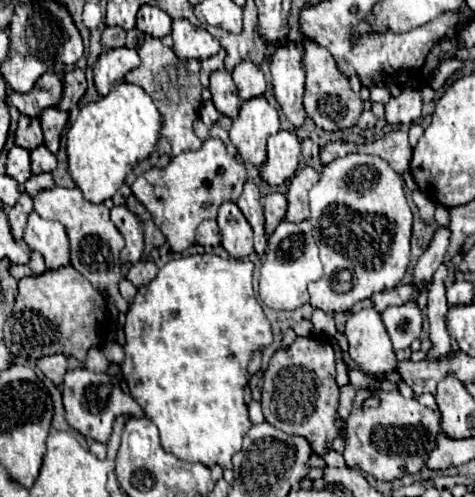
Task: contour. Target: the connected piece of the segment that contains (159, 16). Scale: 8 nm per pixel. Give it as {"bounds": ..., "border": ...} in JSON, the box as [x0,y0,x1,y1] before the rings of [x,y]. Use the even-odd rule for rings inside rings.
{"bounds":[136,5,172,39],"border":[[[142,5],[140,11],[138,11],[136,29],[142,31],[144,35],[162,39],[162,37],[166,37],[166,35],[172,33],[172,19],[160,7]]]}

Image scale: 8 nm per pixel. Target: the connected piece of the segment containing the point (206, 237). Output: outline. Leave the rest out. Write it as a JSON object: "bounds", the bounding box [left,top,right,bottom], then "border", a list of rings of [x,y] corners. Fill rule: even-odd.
{"bounds":[196,219,220,251],"border":[[[214,219],[202,221],[196,229],[196,243],[202,245],[206,251],[212,251],[214,247],[220,245],[220,231]]]}

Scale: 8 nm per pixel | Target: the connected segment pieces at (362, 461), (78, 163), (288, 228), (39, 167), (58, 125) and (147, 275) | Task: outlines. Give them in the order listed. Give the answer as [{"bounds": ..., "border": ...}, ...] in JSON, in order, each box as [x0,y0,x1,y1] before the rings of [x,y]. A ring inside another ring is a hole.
[{"bounds":[344,389,440,481],"border":[[[358,389],[350,417],[346,419],[346,449],[344,459],[348,467],[358,467],[360,471],[372,475],[380,481],[394,481],[404,475],[412,475],[424,467],[428,453],[436,447],[436,435],[440,433],[440,423],[434,425],[434,413],[430,413],[416,399],[406,399],[400,391],[380,391],[378,407],[364,407],[364,401],[372,393]]]},{"bounds":[66,83,162,203],"border":[[[120,83],[100,101],[84,105],[66,135],[68,173],[84,199],[90,203],[108,201],[132,167],[154,151],[160,125],[162,117],[150,95],[130,83]]]},{"bounds":[260,221,322,311],"border":[[[282,221],[278,229],[268,237],[266,255],[260,269],[260,299],[264,301],[264,305],[274,311],[298,309],[308,303],[308,283],[318,281],[320,277],[322,261],[318,257],[318,247],[312,239],[310,221]]]},{"bounds":[30,145,56,175],"border":[[[38,145],[36,149],[30,151],[30,161],[32,161],[32,175],[50,173],[56,169],[56,157],[44,145]]]},{"bounds":[40,107,68,153],"border":[[[56,107],[44,109],[44,113],[40,115],[40,125],[42,125],[42,131],[44,131],[44,145],[46,145],[52,153],[58,151],[60,133],[62,133],[66,121],[68,121],[68,113],[66,113],[66,111],[60,111],[60,109],[56,109]]]},{"bounds":[128,261,158,285],"border":[[[140,261],[136,265],[130,267],[128,271],[128,281],[132,283],[142,283],[142,285],[148,285],[148,281],[152,281],[152,277],[156,277],[158,273],[158,267],[152,263],[152,261]]]}]

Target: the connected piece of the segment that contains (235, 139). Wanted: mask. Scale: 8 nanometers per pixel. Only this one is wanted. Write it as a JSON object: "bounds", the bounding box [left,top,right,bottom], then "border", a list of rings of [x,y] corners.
{"bounds":[230,97,280,167],"border":[[[252,97],[252,101],[244,101],[240,107],[238,119],[234,119],[230,129],[230,141],[236,145],[240,157],[246,163],[260,167],[266,161],[266,139],[272,133],[280,131],[280,115],[278,111],[266,101],[266,97]]]}

